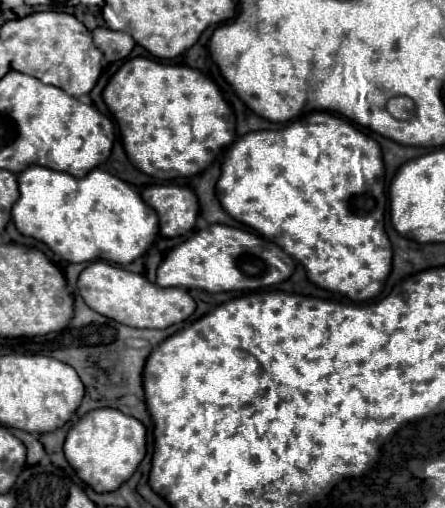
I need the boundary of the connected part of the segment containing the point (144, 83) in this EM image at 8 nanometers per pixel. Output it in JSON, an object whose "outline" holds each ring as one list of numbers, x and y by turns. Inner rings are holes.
{"outline":[[131,58,115,72,115,76,105,86,103,100,119,124,123,146,131,164,159,180,171,180,175,176,195,176,203,172,215,160,215,156,235,140,235,116,229,104,205,74,189,66,161,64,151,58]]}

